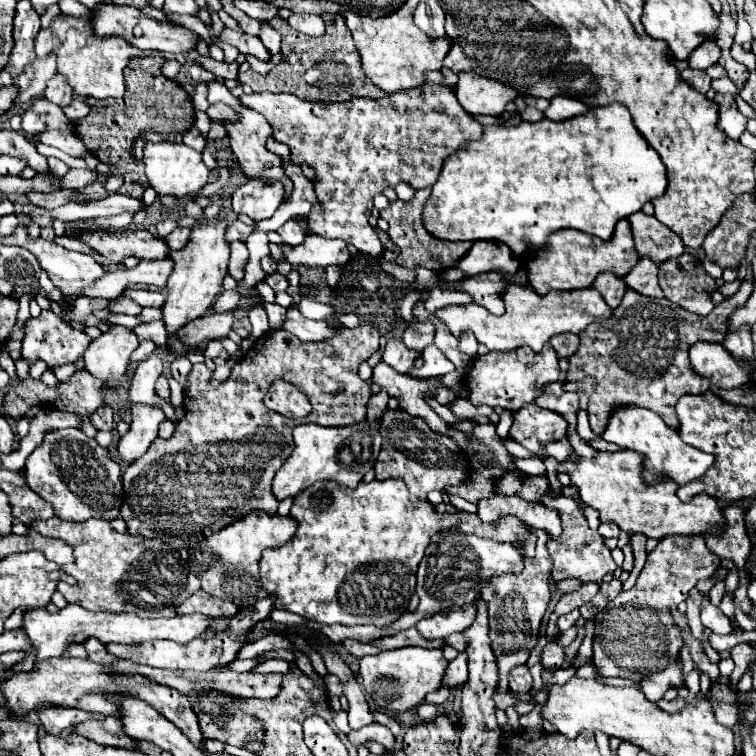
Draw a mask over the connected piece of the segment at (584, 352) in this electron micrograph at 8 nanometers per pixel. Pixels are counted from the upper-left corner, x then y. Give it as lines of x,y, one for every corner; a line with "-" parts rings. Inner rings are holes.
742,281
738,293
730,299
724,299
714,307
714,311
706,317
690,313
670,299
650,299
638,295
638,291
626,289
622,303
614,309
614,315
606,319
606,323
598,323
596,327
610,329
618,337
616,353
610,357
602,357
594,349
592,325
586,327
580,335
580,347
570,357
568,379
578,381
584,375
596,377
596,393
590,397
588,413
592,417
590,427
594,433
602,435
608,423
608,415
602,415
602,405
638,405
658,413
664,423
672,429
678,429
678,417
674,413
674,405
682,395
694,395
700,391
708,391
710,383
696,375
688,361
688,349
696,341
712,341
720,343
722,335
726,335
728,315
740,307
752,293
752,281

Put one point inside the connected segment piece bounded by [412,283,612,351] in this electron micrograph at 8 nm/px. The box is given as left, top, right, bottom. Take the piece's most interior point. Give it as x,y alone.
530,319

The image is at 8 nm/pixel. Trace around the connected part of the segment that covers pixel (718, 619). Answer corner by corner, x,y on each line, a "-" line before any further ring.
706,605
704,609
700,609
700,615
702,615
702,623
704,623
704,627
708,627
710,631
714,631
714,633
722,633
722,635
732,633
730,619
722,613
720,607

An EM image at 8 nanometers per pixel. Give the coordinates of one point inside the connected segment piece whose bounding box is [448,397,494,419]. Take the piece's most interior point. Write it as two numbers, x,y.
461,407

